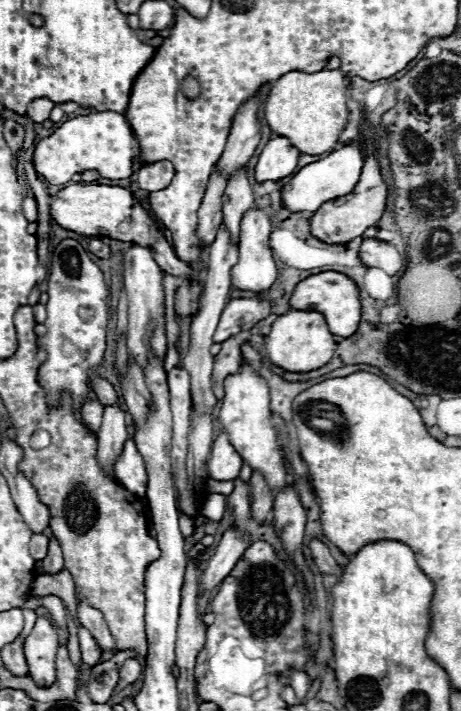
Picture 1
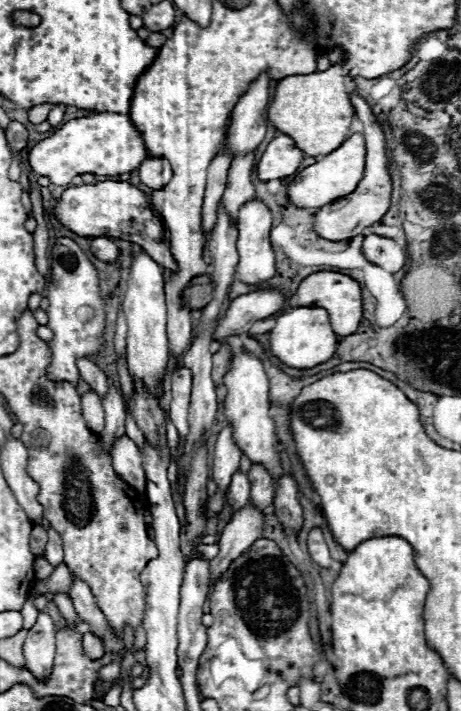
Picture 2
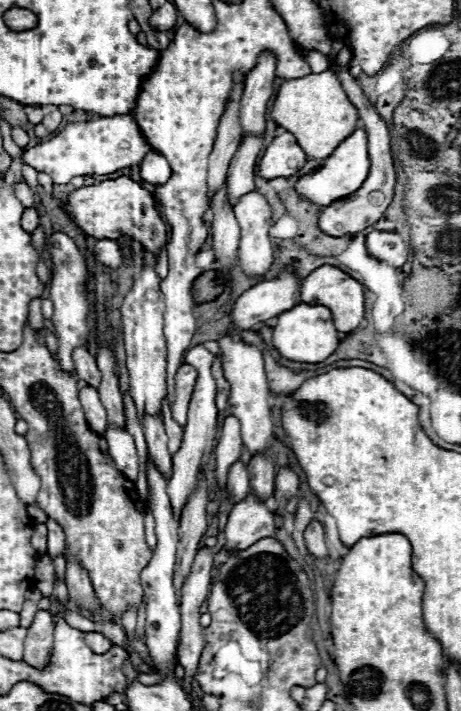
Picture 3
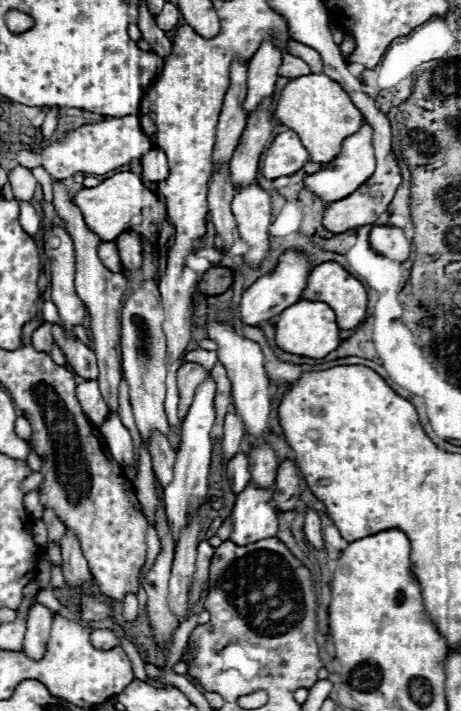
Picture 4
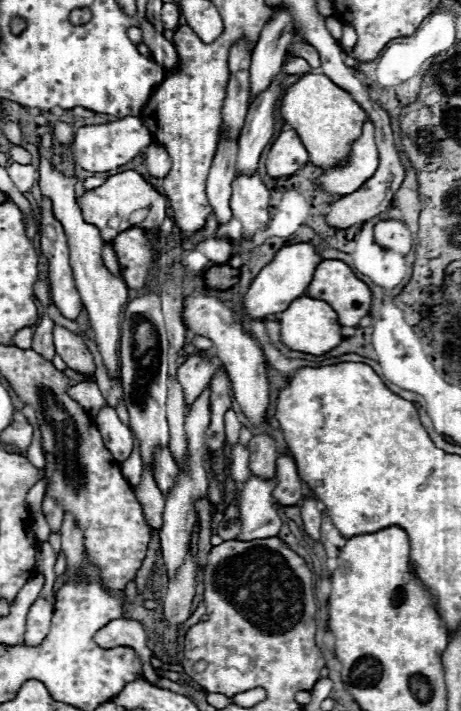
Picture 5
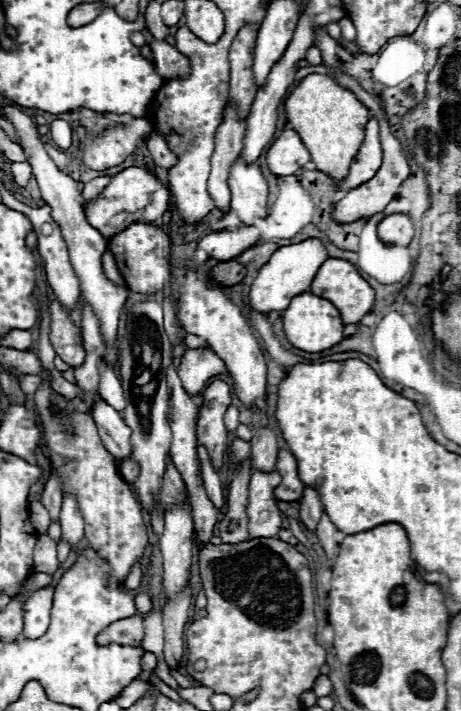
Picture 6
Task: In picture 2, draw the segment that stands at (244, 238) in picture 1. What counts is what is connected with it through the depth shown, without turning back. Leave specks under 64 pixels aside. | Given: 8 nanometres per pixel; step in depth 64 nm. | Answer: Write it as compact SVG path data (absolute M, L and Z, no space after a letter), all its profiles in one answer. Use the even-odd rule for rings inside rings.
M252 200L248 204L244 204L238 212L238 252L240 252L240 262L236 266L236 276L240 282L250 284L250 286L264 286L274 274L276 274L276 266L274 266L274 250L270 246L268 234L272 228L272 216L270 210L260 202L260 200Z

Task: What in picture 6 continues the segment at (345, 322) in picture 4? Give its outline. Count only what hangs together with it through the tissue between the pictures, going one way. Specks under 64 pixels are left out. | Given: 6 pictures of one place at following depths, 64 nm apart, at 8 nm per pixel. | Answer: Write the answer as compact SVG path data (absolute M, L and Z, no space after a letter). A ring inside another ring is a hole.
M328 258L320 266L310 292L332 302L340 310L344 324L358 324L372 310L374 302L370 284L350 262L340 258Z

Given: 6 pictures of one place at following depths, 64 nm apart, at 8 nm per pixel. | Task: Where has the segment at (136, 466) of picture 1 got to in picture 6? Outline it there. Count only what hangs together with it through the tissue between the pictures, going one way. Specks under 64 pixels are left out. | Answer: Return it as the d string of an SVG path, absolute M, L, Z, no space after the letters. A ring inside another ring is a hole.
M98 400L96 406L92 406L92 418L98 426L98 434L106 450L118 460L128 458L132 452L132 444L130 444L132 430L124 424L122 416L104 400Z

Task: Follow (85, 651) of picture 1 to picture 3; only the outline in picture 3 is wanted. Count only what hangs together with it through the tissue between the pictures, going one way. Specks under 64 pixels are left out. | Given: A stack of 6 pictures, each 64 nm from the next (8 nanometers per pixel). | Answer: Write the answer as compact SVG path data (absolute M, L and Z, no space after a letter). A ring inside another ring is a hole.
M88 632L86 634L86 644L90 646L90 650L94 654L104 654L112 648L112 642L108 640L108 646L106 646L106 638L100 634L100 632Z

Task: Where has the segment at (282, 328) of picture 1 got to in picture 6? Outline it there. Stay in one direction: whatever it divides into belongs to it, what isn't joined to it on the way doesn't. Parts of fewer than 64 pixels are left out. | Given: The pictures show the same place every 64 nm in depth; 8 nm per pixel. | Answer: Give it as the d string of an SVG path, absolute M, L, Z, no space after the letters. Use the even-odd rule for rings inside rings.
M310 292L292 298L290 306L282 314L282 324L284 324L286 340L294 348L300 348L304 352L324 352L344 340L344 324L340 312L328 300L314 296Z

